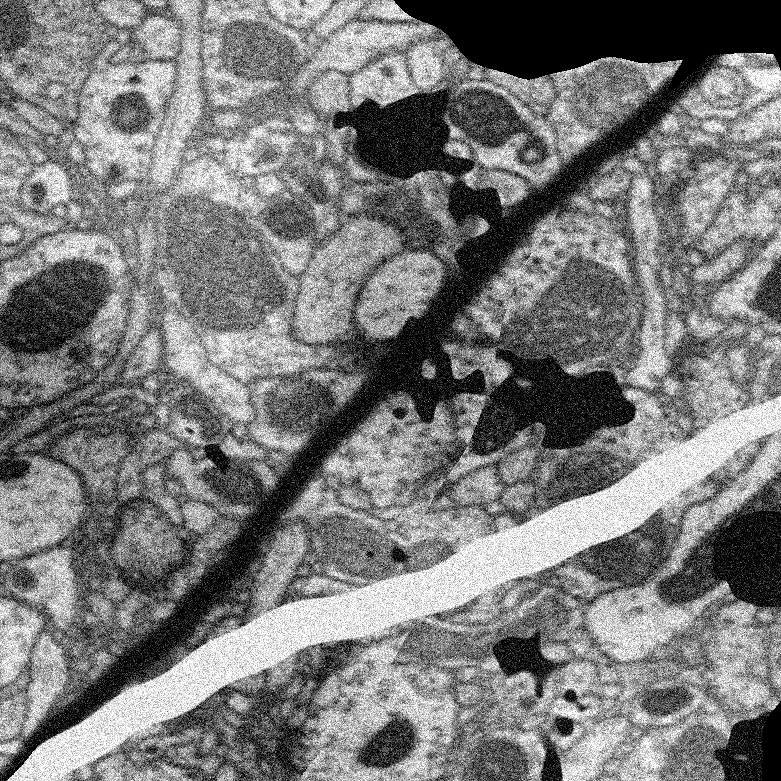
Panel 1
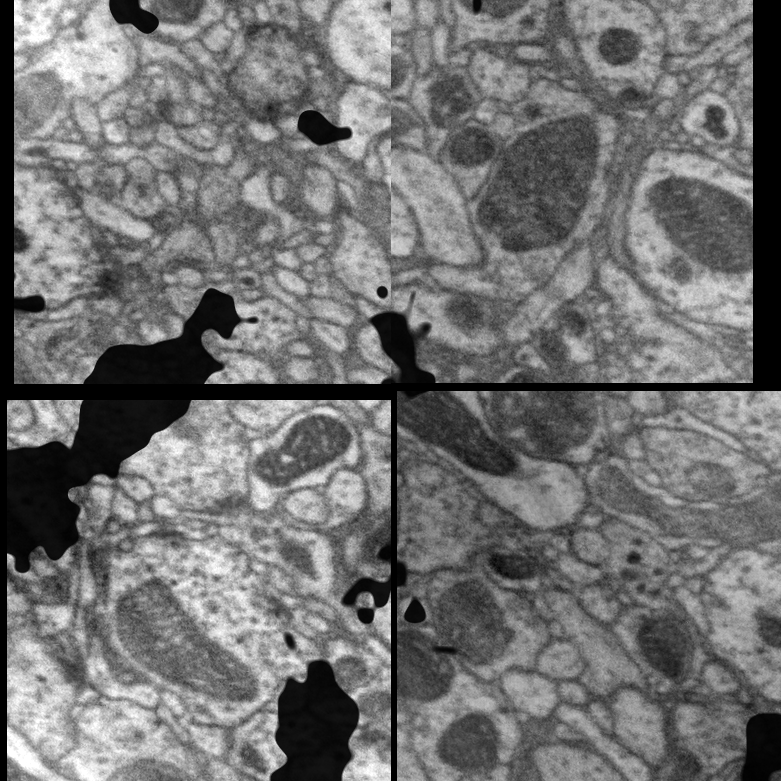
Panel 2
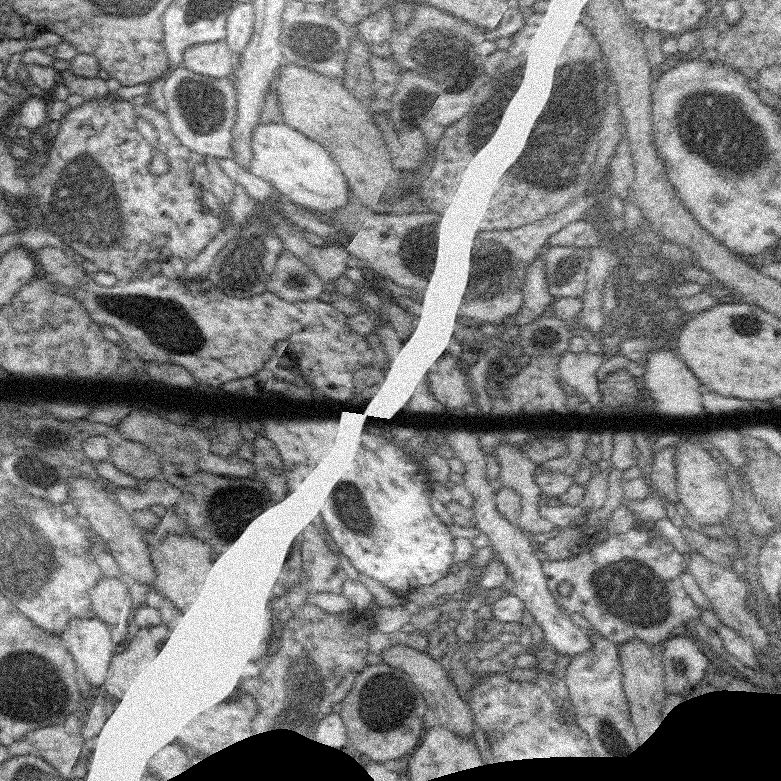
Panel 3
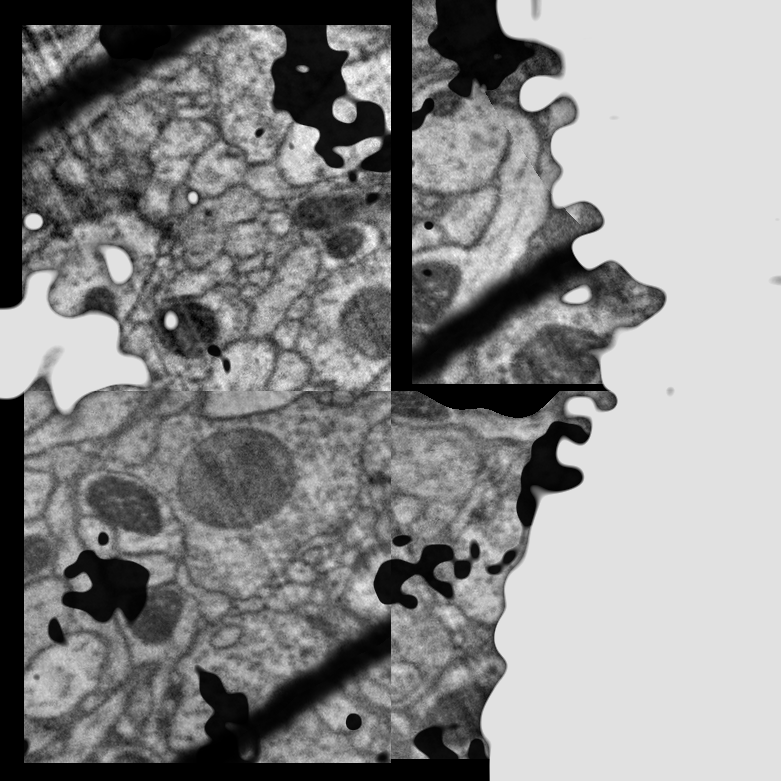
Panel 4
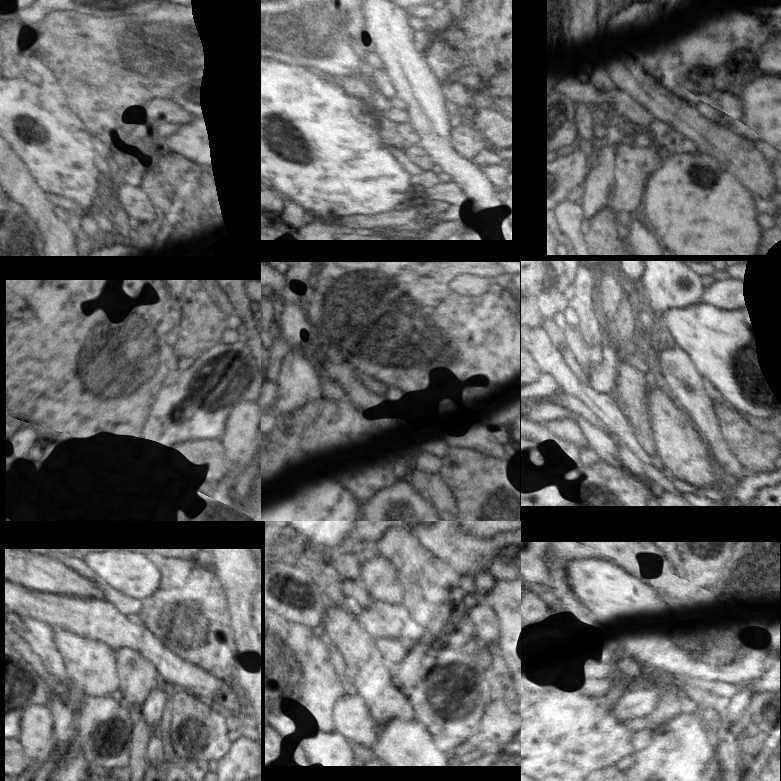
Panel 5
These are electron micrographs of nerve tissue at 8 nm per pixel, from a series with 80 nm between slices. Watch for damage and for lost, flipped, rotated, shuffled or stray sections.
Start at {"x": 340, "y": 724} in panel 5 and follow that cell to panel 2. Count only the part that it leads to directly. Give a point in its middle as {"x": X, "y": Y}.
{"x": 560, "y": 659}

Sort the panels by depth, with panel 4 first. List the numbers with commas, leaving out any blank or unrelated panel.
4, 3, 5, 1, 2

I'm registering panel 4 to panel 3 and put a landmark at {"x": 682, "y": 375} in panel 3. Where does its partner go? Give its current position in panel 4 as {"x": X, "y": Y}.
{"x": 513, "y": 158}

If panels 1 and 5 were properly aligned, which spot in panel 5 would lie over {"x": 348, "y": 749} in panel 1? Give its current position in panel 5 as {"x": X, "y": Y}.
{"x": 339, "y": 156}

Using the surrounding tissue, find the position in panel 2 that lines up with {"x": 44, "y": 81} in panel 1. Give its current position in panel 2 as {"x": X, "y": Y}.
{"x": 704, "y": 19}

